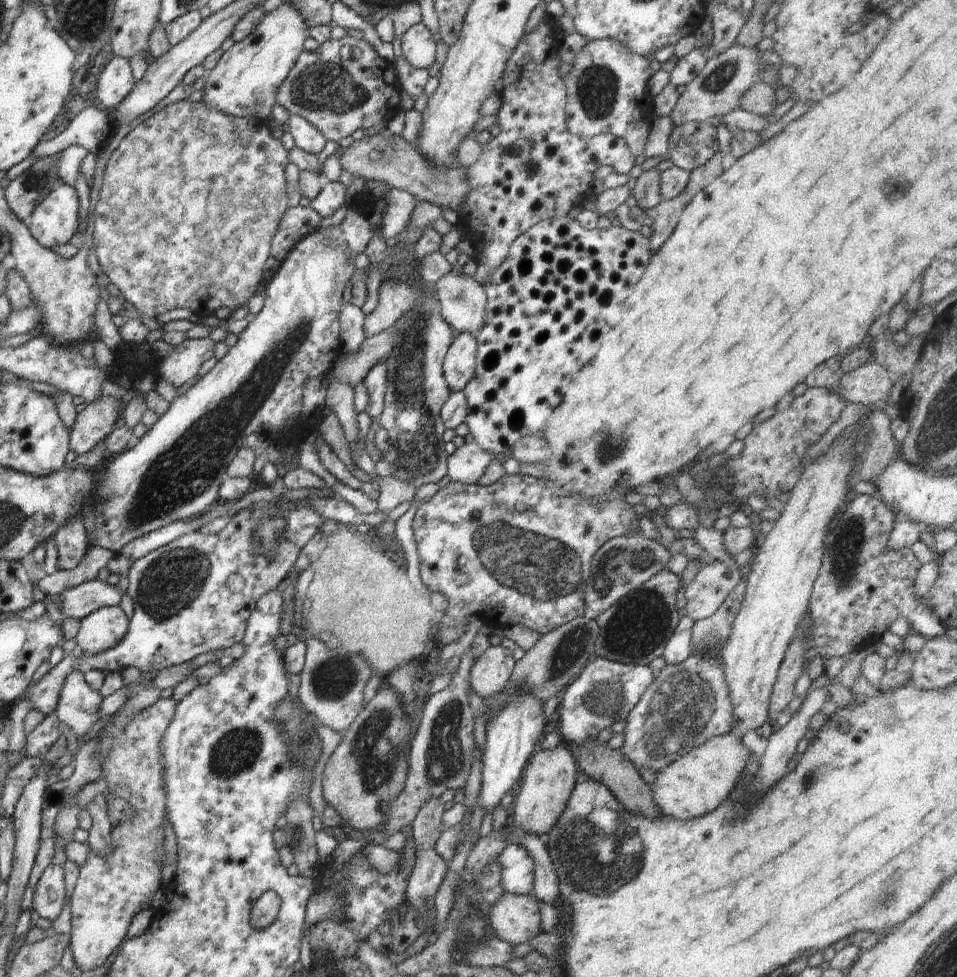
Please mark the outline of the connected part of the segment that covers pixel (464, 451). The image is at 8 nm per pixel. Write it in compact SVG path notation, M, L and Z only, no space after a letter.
M464 443L447 458L447 474L454 482L474 485L494 458L478 443Z

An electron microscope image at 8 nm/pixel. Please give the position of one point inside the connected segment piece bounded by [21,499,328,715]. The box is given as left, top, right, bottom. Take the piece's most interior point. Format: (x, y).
(195, 594)

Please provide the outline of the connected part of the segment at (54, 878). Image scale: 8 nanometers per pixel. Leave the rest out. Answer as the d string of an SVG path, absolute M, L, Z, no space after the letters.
M48 866L35 886L31 908L35 916L51 921L58 918L64 906L65 888L62 867Z

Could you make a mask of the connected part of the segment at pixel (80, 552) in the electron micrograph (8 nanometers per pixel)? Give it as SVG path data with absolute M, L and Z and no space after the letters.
M76 512L63 524L61 529L53 536L56 550L58 550L59 570L72 570L80 564L90 550L88 535L82 523L82 514Z

